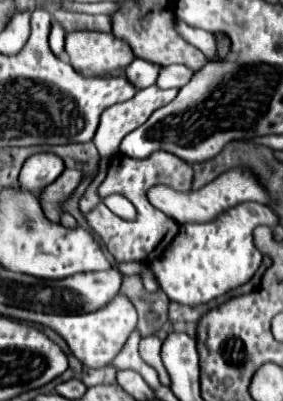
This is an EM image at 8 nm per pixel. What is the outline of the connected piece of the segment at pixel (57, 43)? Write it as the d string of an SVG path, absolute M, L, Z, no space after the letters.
M53 22L51 34L49 34L49 46L57 58L63 56L63 44L65 44L65 32L61 30L61 26L57 26L57 22Z

